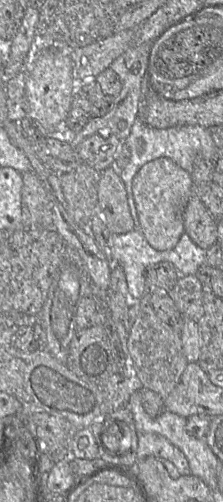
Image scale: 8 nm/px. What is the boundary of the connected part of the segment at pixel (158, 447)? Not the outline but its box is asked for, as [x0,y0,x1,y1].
[137,431,191,476]

